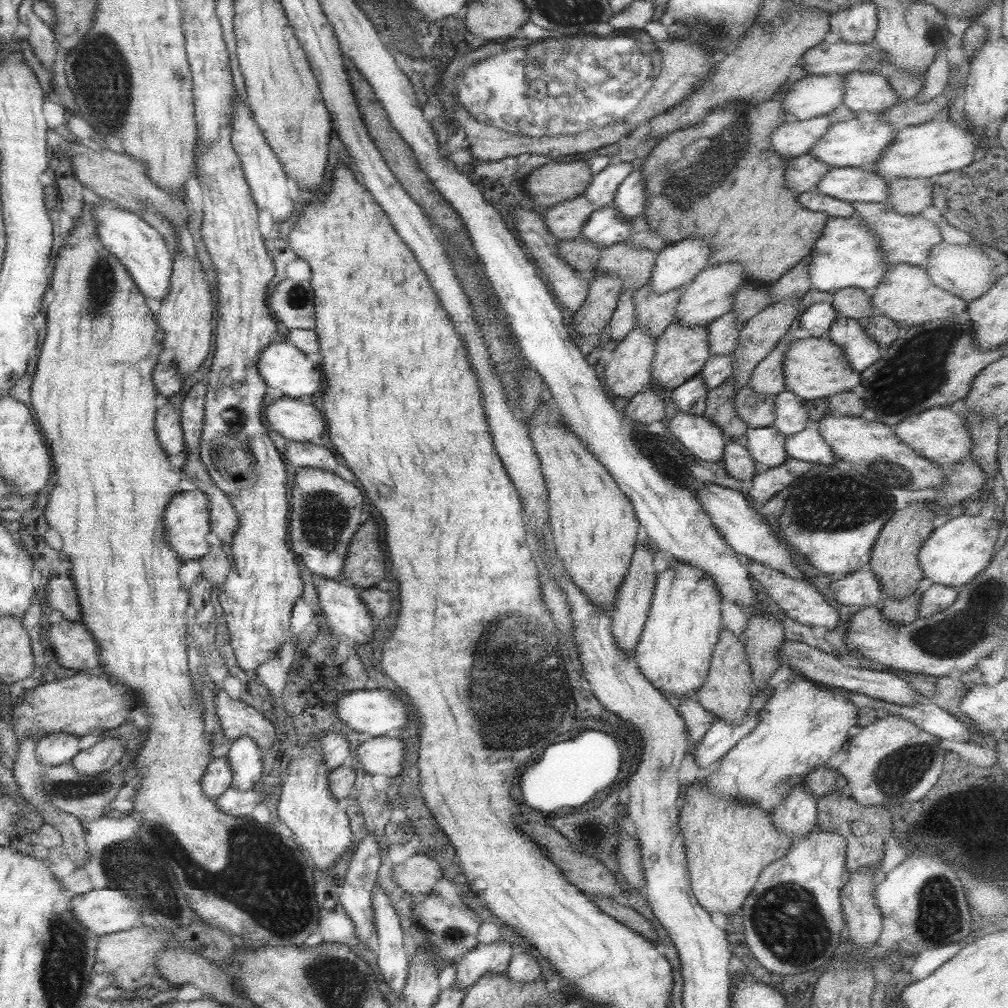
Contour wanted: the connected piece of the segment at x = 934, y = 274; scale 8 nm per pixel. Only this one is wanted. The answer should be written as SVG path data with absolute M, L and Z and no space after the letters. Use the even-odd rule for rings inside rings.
M942 240L939 244L935 244L927 254L924 270L931 284L957 296L967 304L980 298L994 284L993 268L995 265L996 262L985 255L978 243L947 244Z

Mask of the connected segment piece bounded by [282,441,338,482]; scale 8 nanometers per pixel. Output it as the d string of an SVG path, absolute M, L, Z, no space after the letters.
M312 441L303 444L303 442L285 442L285 452L282 456L287 471L287 482L293 480L295 470L299 468L321 468L327 472L335 472L337 466L336 454L331 450L325 450L319 444L311 444Z

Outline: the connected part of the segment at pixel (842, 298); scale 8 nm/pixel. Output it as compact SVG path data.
M843 288L832 293L831 305L837 317L865 321L872 313L870 296L857 288Z

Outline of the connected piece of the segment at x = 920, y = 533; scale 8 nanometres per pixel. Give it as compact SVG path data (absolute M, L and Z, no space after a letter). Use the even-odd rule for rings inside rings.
M914 500L903 509L894 509L879 534L875 536L868 564L886 597L899 600L918 590L918 582L923 578L923 573L917 564L917 552L921 543L933 532L933 520L935 513L929 509L929 504L926 501Z

